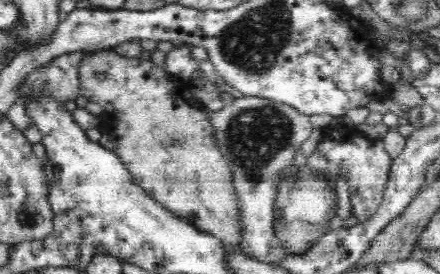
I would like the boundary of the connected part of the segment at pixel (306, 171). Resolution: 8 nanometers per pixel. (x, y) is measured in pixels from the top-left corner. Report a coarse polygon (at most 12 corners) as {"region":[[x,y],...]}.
{"region":[[309,165],[280,172],[275,235],[307,253],[336,215],[335,187]]}

